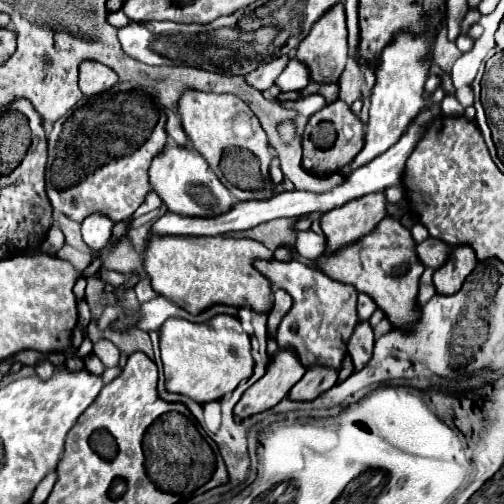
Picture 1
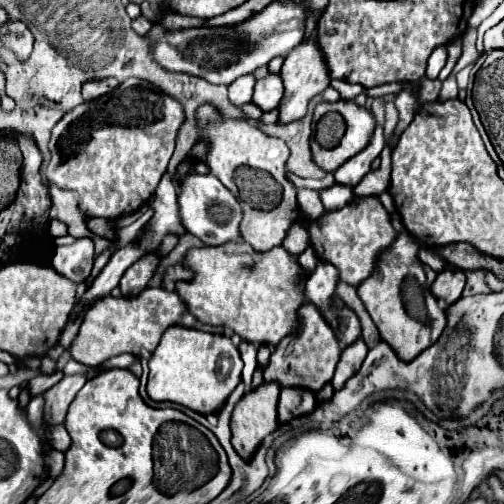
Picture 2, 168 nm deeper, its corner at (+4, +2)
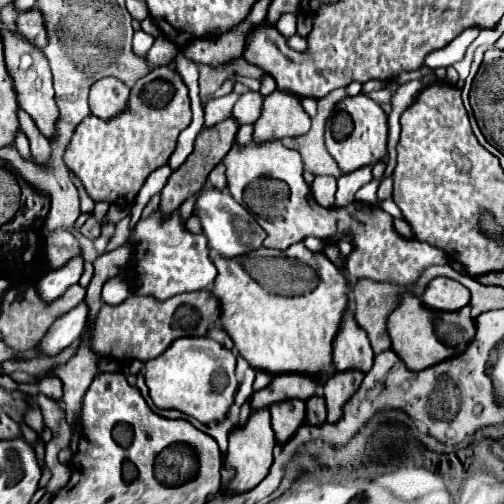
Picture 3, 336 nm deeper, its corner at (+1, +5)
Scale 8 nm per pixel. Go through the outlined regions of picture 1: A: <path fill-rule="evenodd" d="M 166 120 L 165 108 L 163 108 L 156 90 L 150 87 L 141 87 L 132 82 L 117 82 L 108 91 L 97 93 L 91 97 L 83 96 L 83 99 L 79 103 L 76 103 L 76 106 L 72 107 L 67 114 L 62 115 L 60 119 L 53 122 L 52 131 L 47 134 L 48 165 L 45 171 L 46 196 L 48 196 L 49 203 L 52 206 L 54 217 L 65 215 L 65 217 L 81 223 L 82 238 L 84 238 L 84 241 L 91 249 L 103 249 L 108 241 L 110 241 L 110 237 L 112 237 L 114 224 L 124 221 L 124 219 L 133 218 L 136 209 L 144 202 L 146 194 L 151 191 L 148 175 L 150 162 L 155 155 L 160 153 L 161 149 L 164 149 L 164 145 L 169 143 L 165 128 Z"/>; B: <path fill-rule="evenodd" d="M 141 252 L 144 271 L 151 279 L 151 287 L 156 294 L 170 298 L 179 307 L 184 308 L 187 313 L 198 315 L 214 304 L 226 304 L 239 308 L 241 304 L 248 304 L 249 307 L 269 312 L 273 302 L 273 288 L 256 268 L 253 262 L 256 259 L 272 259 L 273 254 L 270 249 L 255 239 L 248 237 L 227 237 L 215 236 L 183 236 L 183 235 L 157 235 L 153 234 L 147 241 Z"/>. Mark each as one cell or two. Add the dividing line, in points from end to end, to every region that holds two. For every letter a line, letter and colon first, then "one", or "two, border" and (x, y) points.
A: two, border (81, 223), (91, 212), (96, 211), (105, 214), (114, 223)
B: one

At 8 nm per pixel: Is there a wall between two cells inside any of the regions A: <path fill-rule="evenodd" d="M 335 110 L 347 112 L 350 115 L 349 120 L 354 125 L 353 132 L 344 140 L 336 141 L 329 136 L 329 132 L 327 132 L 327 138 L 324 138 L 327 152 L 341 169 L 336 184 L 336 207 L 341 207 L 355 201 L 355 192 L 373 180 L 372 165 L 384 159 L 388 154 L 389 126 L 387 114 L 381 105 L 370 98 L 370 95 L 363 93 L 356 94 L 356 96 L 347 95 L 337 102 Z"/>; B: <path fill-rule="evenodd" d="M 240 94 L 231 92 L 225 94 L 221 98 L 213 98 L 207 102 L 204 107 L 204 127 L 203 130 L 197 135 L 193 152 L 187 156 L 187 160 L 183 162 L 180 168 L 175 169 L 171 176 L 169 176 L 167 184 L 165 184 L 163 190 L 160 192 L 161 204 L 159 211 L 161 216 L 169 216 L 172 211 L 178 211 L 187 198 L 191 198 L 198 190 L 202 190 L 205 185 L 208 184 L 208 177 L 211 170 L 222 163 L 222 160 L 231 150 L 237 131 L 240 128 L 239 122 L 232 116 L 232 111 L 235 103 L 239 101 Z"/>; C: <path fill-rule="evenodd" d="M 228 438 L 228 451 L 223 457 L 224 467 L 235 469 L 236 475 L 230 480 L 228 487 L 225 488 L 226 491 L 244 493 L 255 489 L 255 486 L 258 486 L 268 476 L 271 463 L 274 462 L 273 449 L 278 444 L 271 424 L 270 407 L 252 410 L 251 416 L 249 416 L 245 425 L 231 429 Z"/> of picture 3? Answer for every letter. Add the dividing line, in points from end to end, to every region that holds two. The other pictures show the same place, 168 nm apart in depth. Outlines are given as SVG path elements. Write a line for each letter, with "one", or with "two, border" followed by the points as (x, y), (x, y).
A: two, border (371, 165), (361, 165), (341, 173)
B: two, border (231, 115), (217, 124), (204, 127)
C: one

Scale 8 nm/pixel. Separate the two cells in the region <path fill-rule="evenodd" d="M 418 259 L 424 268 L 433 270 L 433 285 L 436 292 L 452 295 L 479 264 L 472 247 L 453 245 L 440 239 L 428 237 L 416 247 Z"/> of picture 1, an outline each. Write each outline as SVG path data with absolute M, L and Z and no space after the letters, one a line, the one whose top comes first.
M430 236L417 245L416 253L424 268L436 270L437 267L441 267L445 263L450 249L451 245L449 243L444 243L444 241Z
M466 244L451 246L445 263L433 270L436 292L444 295L456 293L478 264L479 260L472 247Z

